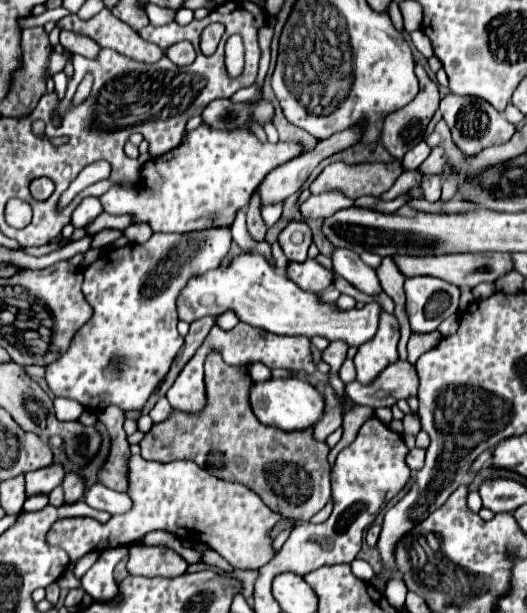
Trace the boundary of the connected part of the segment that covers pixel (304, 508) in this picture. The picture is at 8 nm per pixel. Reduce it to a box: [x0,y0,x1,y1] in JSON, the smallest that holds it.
[139,351,331,521]

